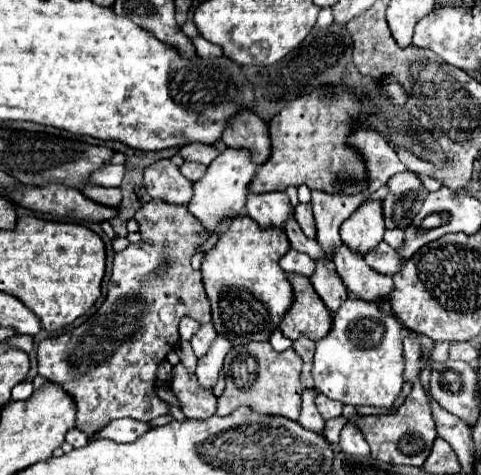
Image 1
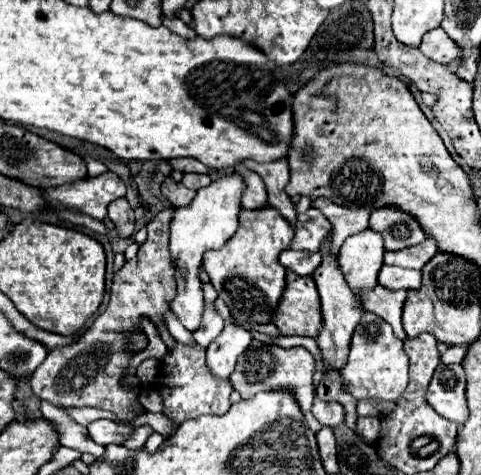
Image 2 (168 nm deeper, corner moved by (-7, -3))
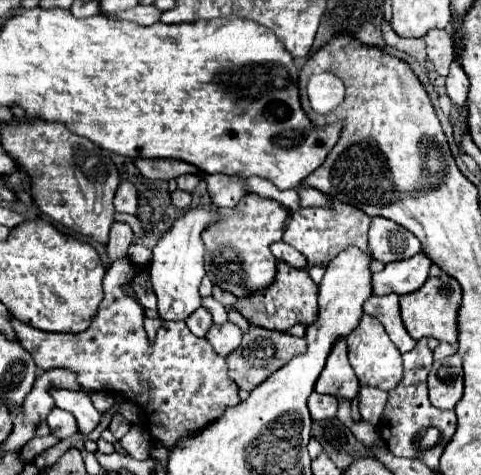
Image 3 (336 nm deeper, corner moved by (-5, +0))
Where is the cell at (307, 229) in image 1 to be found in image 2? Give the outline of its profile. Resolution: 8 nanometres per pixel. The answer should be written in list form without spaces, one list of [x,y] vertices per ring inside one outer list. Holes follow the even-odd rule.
[[[310,208],[304,214],[298,214],[298,226],[296,226],[296,234],[292,240],[292,248],[318,252],[320,242],[326,238],[330,228],[332,226],[330,226],[328,218],[316,208]]]

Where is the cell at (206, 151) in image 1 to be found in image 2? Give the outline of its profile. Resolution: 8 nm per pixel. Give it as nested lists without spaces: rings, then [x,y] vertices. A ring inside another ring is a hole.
[[[174,158],[174,160],[170,160],[170,164],[172,164],[172,168],[180,170],[180,172],[206,172],[206,174],[210,172],[208,166],[204,166],[196,158]]]

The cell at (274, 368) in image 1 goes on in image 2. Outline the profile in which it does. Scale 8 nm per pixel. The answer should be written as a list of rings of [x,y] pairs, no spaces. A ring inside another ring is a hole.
[[[252,340],[248,350],[244,350],[244,354],[240,354],[236,370],[230,376],[230,382],[232,382],[234,390],[238,390],[244,400],[254,398],[258,392],[288,390],[296,398],[308,426],[314,432],[318,432],[320,422],[316,422],[316,418],[312,416],[312,402],[314,402],[312,376],[314,376],[314,372],[316,372],[316,360],[306,348],[300,348],[300,346],[298,348],[280,348],[280,346],[270,346],[270,344],[262,344],[258,340]]]

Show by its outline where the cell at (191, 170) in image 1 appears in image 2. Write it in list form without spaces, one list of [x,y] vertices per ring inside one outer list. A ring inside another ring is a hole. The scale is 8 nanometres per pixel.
[[[184,174],[182,178],[182,184],[186,184],[186,188],[192,188],[192,190],[200,190],[204,186],[208,186],[212,182],[212,178],[208,174]]]

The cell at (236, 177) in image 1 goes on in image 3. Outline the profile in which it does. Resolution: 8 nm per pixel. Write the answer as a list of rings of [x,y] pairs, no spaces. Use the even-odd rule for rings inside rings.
[[[214,205],[188,209],[174,221],[172,229],[158,239],[158,245],[154,247],[154,257],[150,261],[150,279],[152,279],[152,289],[158,297],[156,309],[160,319],[184,321],[188,315],[192,315],[200,307],[198,285],[206,275],[204,243],[200,235],[210,223],[216,223],[216,219],[218,219],[218,209]]]

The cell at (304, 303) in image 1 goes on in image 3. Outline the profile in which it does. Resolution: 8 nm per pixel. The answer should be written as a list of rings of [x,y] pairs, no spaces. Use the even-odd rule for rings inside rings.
[[[278,261],[274,283],[270,283],[270,287],[266,289],[268,291],[256,291],[254,295],[248,295],[248,299],[238,299],[232,307],[242,313],[248,323],[274,331],[288,331],[296,323],[310,325],[318,317],[318,287],[314,285],[306,269],[294,269]]]

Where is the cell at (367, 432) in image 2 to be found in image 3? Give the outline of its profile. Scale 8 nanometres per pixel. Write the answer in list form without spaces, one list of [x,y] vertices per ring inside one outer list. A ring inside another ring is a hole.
[[[360,387],[358,407],[360,407],[362,419],[372,425],[378,425],[382,419],[386,399],[388,399],[386,391],[378,391],[376,387]]]

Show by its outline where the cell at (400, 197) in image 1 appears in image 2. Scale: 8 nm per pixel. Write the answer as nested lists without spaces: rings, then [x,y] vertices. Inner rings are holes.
[[[382,206],[382,210],[374,210],[370,216],[370,228],[384,236],[386,250],[400,250],[426,238],[416,218],[396,210],[396,206]]]

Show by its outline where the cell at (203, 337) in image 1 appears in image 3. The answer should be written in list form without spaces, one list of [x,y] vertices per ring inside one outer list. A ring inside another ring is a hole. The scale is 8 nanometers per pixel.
[[[200,307],[198,311],[194,311],[194,315],[190,315],[190,319],[186,319],[186,325],[196,337],[204,337],[212,325],[212,317],[204,307]]]

